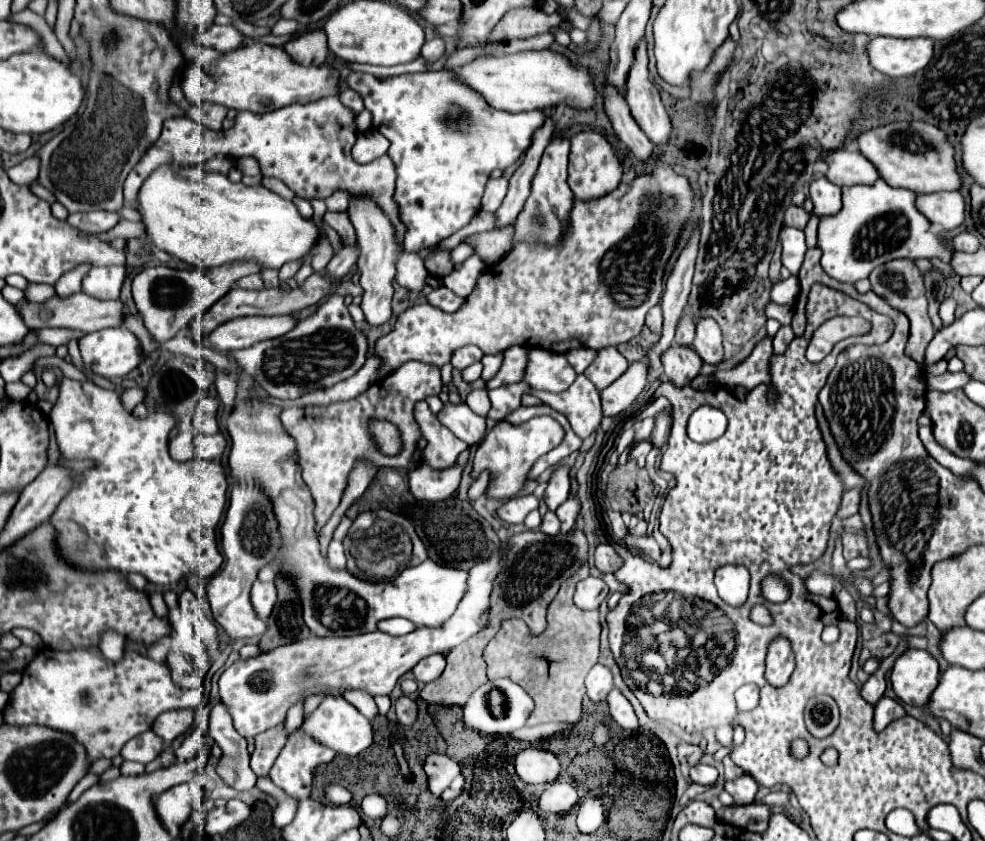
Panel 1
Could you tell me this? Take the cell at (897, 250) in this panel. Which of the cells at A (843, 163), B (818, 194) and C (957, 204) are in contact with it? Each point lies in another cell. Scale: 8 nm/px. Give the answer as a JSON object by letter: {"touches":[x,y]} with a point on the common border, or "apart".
{"A":{"touches":[861,184]},"B":{"touches":[841,206]},"C":{"touches":[923,213]}}

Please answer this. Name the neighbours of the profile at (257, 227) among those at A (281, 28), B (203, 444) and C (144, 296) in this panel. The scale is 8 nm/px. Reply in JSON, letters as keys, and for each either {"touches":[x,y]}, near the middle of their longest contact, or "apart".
{"A":"apart","B":"apart","C":{"touches":[229,263]}}

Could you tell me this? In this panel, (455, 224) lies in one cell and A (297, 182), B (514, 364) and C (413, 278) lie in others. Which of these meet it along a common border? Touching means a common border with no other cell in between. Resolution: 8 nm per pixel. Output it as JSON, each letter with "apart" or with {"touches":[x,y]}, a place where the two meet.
{"A":{"touches":[397,202]},"B":"apart","C":{"touches":[412,250]}}

